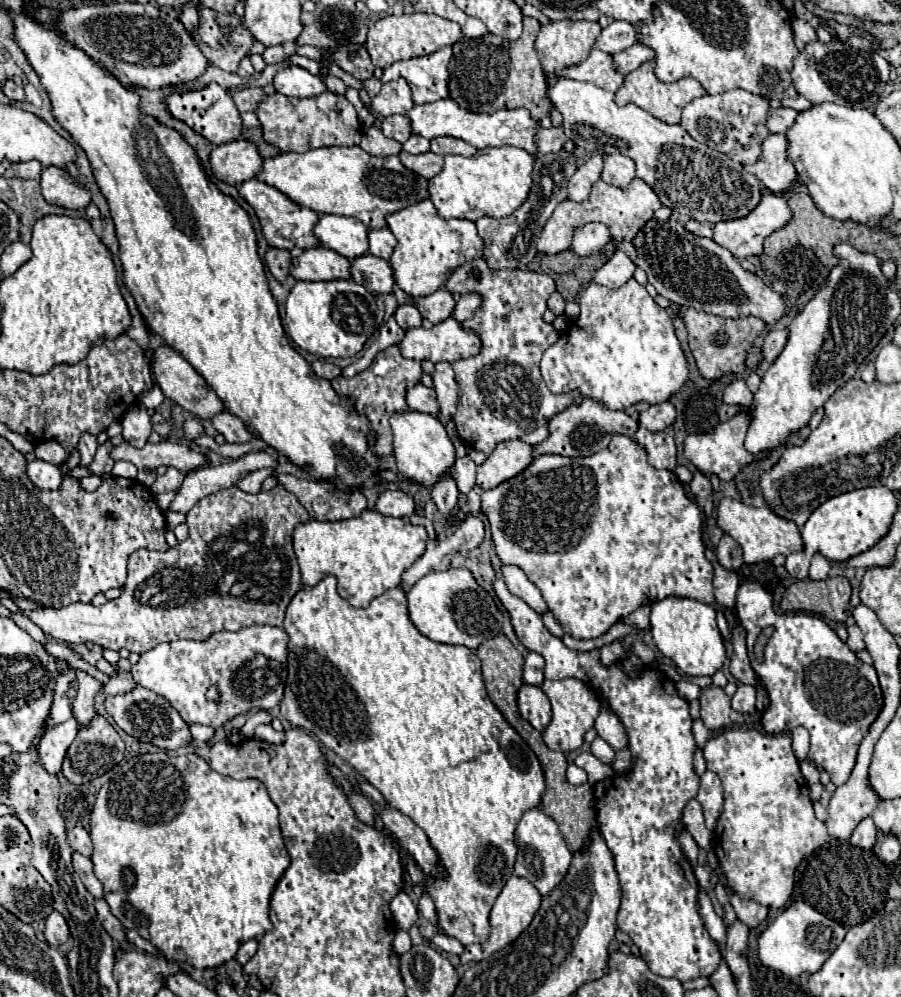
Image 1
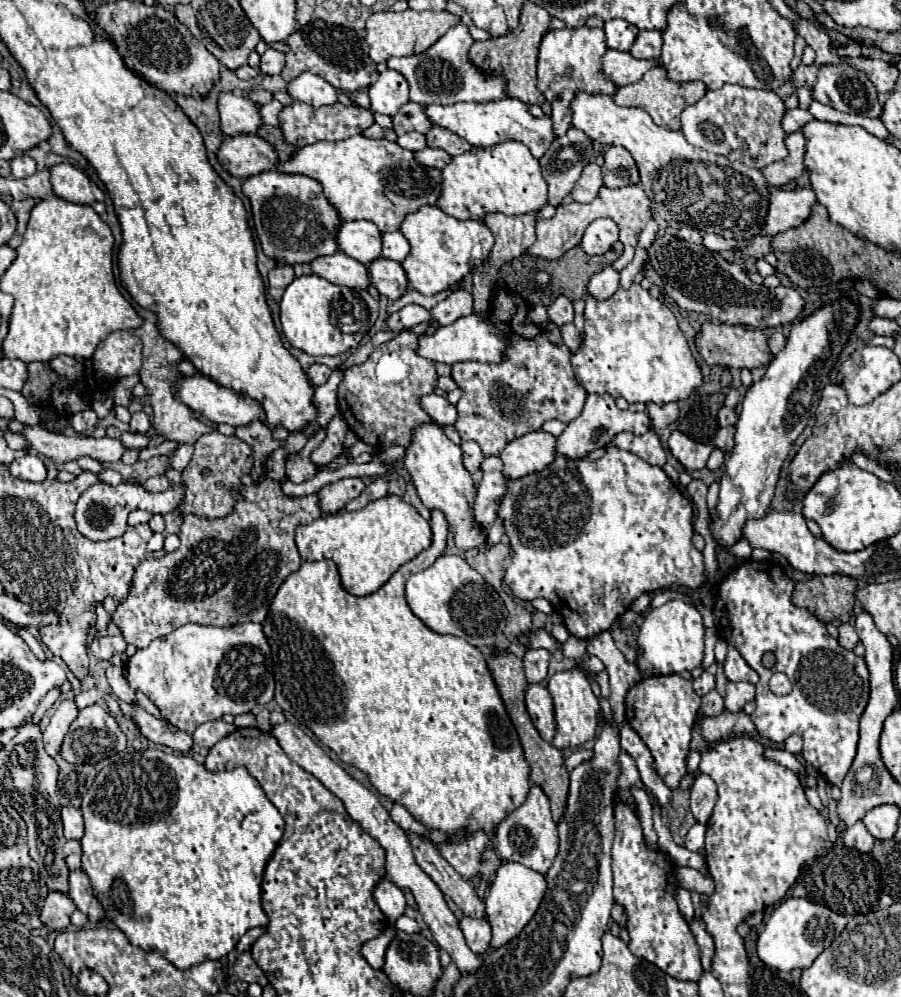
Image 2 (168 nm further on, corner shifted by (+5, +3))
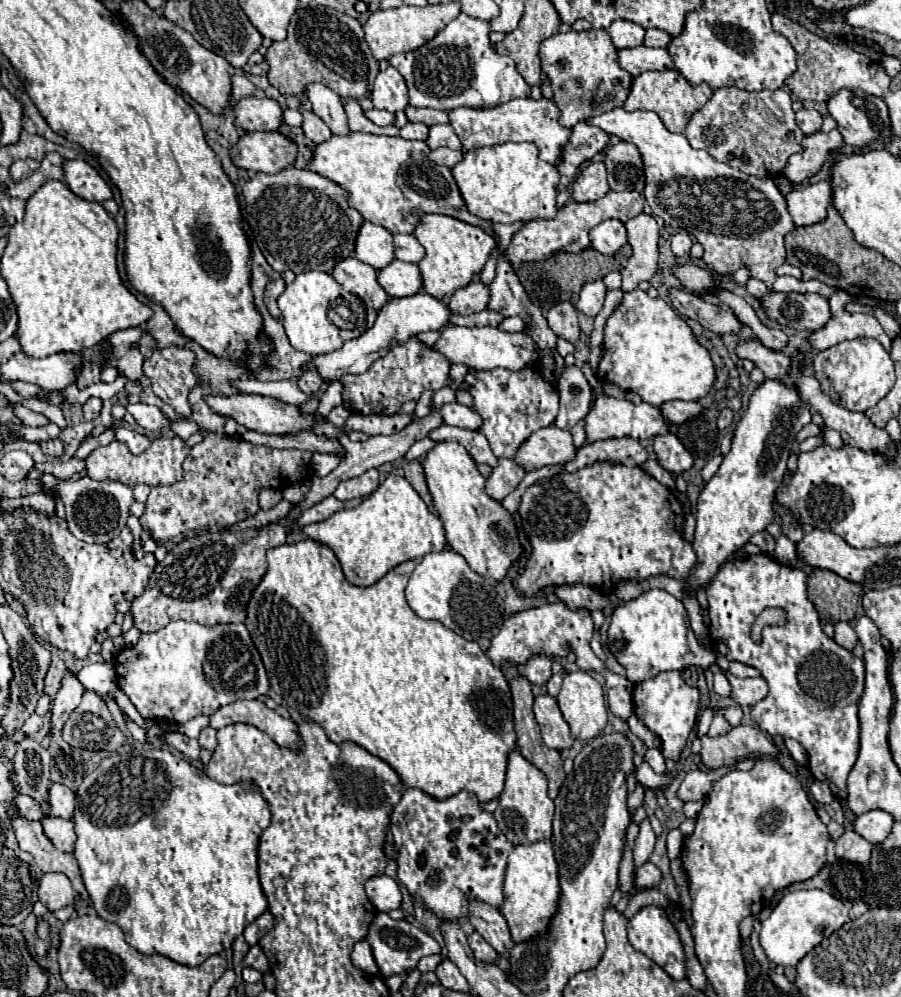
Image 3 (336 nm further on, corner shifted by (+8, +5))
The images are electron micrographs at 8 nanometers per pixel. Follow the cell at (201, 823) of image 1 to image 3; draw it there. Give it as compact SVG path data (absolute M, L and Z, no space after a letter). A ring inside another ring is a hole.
M128 749L122 753L114 753L106 757L98 769L94 769L90 775L84 777L82 785L76 791L76 809L74 809L74 831L78 835L76 847L74 847L74 857L80 865L82 881L84 887L92 899L92 905L96 913L106 919L116 923L122 931L126 941L140 953L152 955L160 953L176 963L182 965L200 965L204 963L210 955L216 955L232 945L232 941L242 935L244 927L250 925L258 915L262 915L268 909L266 895L260 887L258 881L258 841L262 831L270 825L272 813L268 809L268 803L264 797L254 791L254 787L246 783L236 783L236 785L220 785L212 781L204 771L198 771L192 767L188 761L172 755L170 751L164 749Z

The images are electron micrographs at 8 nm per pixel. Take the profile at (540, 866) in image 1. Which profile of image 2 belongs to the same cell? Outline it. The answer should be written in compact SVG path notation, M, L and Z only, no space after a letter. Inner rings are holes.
M537 785L531 787L527 801L519 809L509 813L509 817L497 827L495 839L497 839L497 851L503 861L521 863L543 875L549 871L549 867L553 865L553 861L557 857L559 837L557 837L557 825L551 819L549 799L545 797L545 793L541 789L537 789Z

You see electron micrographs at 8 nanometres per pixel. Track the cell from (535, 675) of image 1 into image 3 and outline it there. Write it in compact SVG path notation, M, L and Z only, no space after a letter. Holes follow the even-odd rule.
M534 655L524 667L522 667L522 675L534 683L534 685L544 685L550 677L552 677L552 659L542 657L542 655Z

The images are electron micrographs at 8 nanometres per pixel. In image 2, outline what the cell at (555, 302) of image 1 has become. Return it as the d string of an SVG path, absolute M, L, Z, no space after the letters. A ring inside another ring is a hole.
M559 295L549 307L547 307L547 313L549 313L549 319L555 323L555 325L565 325L565 323L571 323L573 321L573 305L567 297Z

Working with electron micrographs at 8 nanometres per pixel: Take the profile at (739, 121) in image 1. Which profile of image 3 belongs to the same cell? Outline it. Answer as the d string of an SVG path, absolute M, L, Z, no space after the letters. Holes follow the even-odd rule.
M736 87L714 91L712 99L692 115L684 135L694 149L704 149L714 159L754 177L780 175L790 155L804 151L802 139L806 137L796 125L788 89L742 91Z

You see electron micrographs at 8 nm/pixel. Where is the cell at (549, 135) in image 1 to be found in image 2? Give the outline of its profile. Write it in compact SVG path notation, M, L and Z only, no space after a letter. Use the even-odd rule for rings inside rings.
M575 27L575 29L551 29L543 35L539 45L539 61L537 61L537 87L545 95L545 99L553 107L553 133L555 137L563 137L571 127L571 101L577 89L585 89L589 93L615 93L615 85L601 77L601 57L605 53L605 33L603 29L593 27Z

